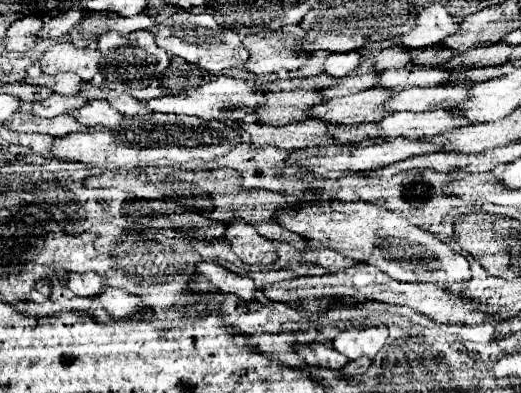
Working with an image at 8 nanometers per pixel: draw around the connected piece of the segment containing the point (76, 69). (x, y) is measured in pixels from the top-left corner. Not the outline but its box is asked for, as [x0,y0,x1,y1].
[38,43,100,81]

